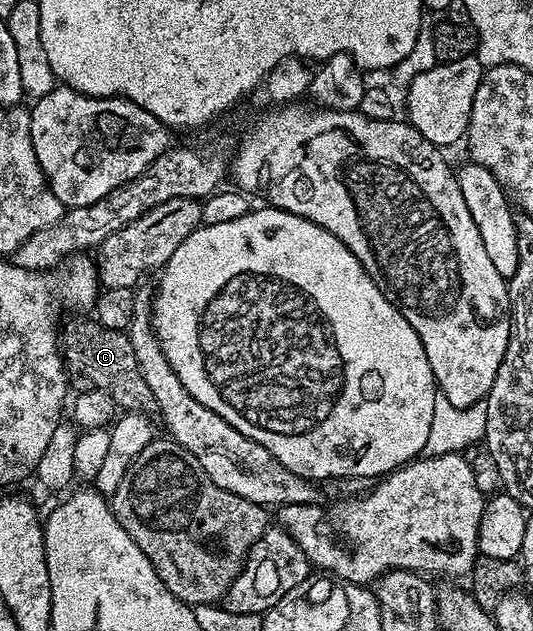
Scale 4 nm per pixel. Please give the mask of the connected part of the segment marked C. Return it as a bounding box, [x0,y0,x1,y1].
[62,319,156,413]

